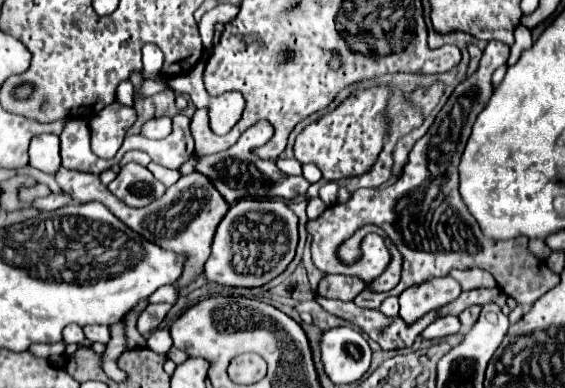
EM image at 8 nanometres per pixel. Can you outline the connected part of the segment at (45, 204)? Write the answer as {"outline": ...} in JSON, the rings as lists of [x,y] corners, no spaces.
{"outline":[[[62,192],[60,196],[46,196],[46,198],[40,198],[38,202],[32,202],[30,206],[38,208],[38,210],[58,210],[58,208],[66,206],[70,200],[72,200],[72,198],[70,198],[66,192]]]}

